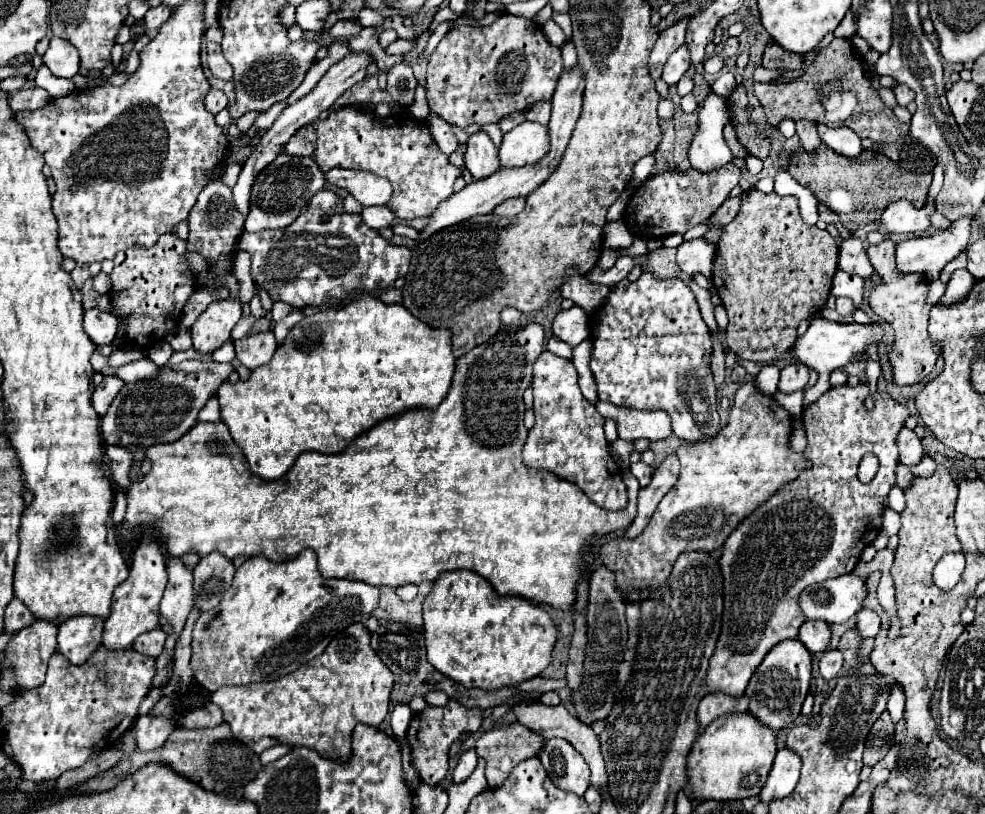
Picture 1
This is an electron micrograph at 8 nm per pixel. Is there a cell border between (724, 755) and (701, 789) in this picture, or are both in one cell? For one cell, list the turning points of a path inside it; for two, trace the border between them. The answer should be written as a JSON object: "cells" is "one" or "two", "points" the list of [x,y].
{"cells":"one","points":[[717,774]]}

